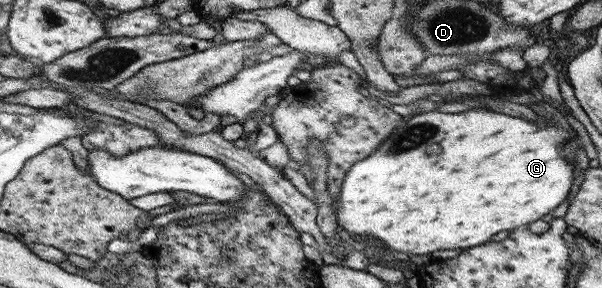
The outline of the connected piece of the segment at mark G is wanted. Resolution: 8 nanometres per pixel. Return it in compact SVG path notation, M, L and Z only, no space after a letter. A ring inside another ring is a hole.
M437 110L418 113L408 121L402 121L390 133L390 137L382 141L380 148L376 147L374 153L356 161L345 174L336 205L338 227L346 230L352 238L370 236L377 240L383 246L369 249L367 253L384 260L391 259L392 254L380 251L382 247L384 250L410 256L428 256L438 250L462 250L480 246L501 230L526 228L528 224L552 213L568 198L574 181L578 150L582 149L576 149L575 163L570 164L564 160L560 152L571 136L568 132L560 126L556 128L550 124L548 128L540 128L536 124L522 122L520 118L482 110L470 110L462 114ZM424 134L428 154L424 154L424 140L418 142L418 138L424 138Z

